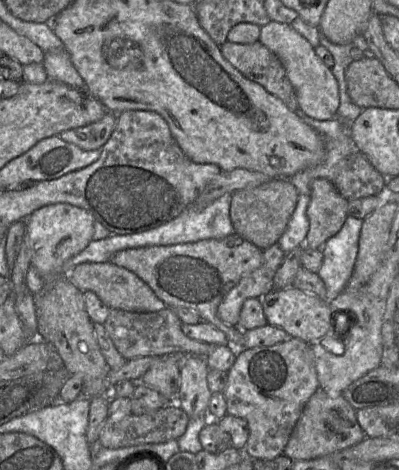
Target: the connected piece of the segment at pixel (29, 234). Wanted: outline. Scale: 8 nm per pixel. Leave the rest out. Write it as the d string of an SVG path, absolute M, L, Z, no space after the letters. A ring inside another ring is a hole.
M68 203L44 206L25 219L24 243L29 249L31 266L34 266L44 279L44 288L52 284L52 279L62 275L62 267L67 260L89 245L92 241L95 221L91 212Z

